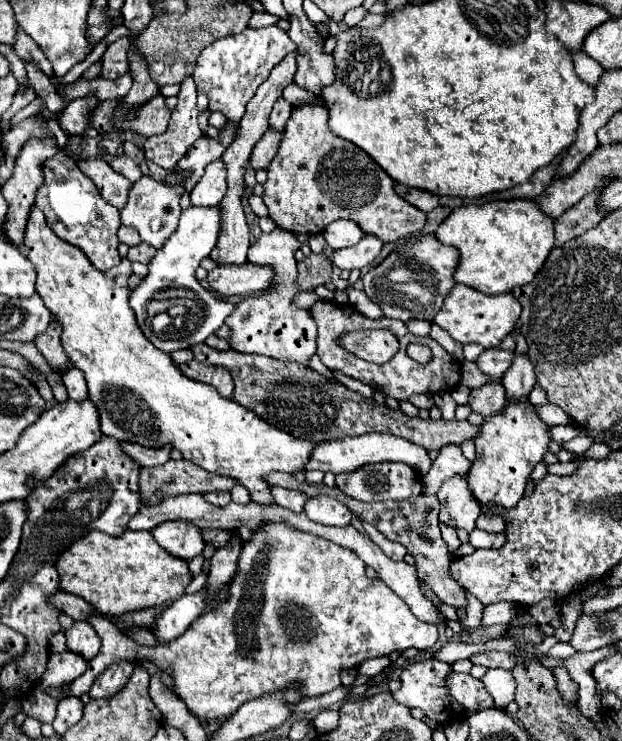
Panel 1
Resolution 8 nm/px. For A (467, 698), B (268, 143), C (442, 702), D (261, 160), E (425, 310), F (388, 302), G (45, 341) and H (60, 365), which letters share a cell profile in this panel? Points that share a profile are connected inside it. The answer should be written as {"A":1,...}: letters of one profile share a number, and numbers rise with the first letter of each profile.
{"A":1,"B":2,"C":3,"D":2,"E":4,"F":4,"G":5,"H":5}

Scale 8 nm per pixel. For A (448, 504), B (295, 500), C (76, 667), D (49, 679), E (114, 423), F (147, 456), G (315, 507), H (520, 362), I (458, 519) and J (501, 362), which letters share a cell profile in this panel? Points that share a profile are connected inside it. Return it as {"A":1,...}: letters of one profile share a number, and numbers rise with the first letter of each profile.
{"A":1,"B":2,"C":3,"D":3,"E":4,"F":5,"G":6,"H":7,"I":1,"J":8}

